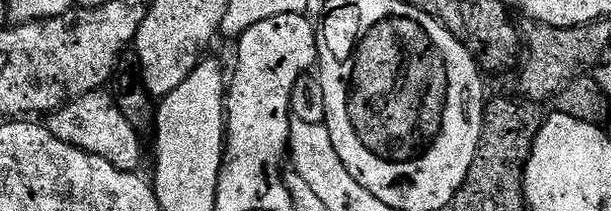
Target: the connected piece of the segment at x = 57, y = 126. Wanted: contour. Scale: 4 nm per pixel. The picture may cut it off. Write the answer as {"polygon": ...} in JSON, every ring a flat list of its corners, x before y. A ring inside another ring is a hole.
{"polygon":[[97,91,71,101,47,118,46,128,52,136,70,147,101,157,122,173,136,173,140,165,140,141,123,108,107,97,107,92]]}

